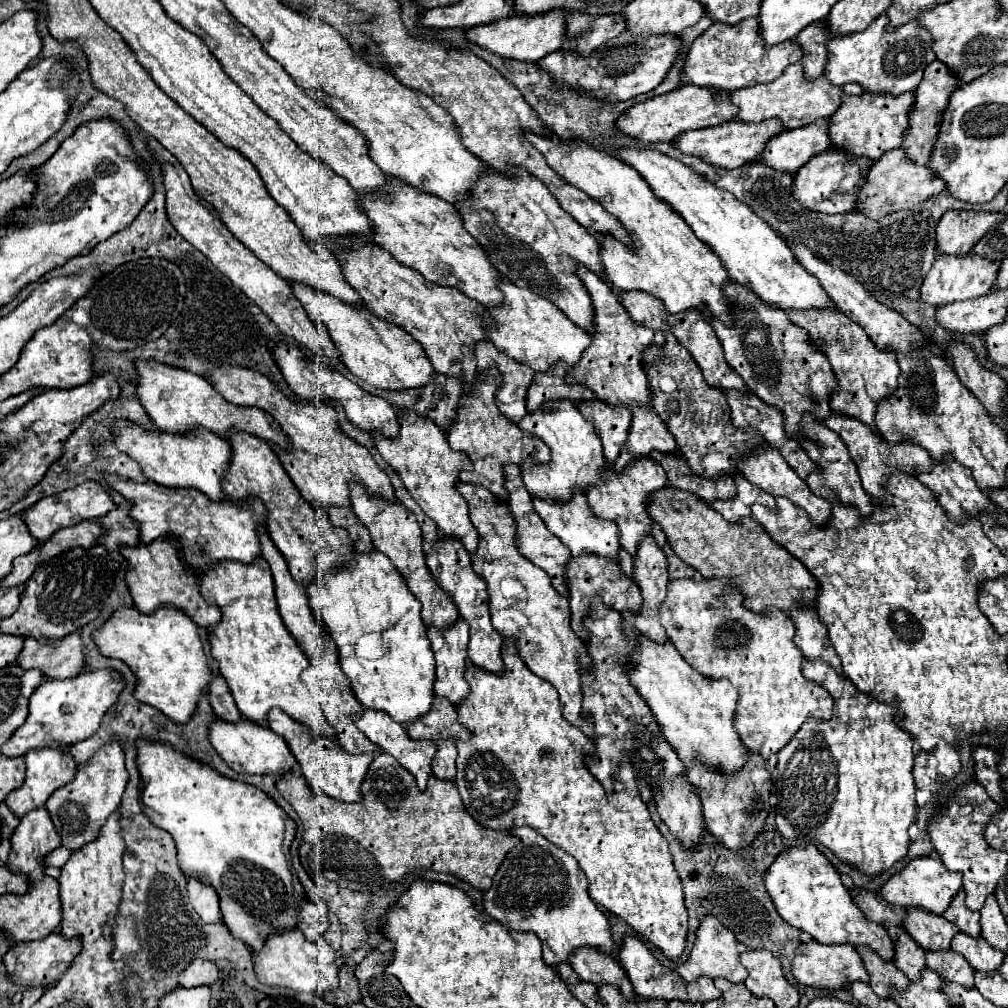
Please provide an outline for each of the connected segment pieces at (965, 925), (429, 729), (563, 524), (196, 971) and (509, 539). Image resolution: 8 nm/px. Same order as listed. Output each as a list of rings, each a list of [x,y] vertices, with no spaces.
[[[961,889],[955,899],[951,901],[951,907],[943,913],[943,917],[947,921],[951,921],[959,931],[967,933],[967,935],[975,935],[979,937],[981,935],[981,923],[979,923],[979,913],[971,911],[967,905],[965,905],[965,891]]]
[[[437,695],[429,715],[419,719],[419,723],[411,723],[411,727],[405,727],[405,729],[409,737],[417,741],[425,741],[425,739],[463,741],[471,737],[471,733],[457,723],[457,709],[451,707],[451,703],[445,703],[445,699],[439,699]]]
[[[577,495],[575,503],[565,503],[565,507],[559,507],[555,503],[543,503],[541,499],[533,499],[533,503],[535,503],[535,511],[545,521],[547,529],[553,535],[557,535],[559,539],[563,539],[563,543],[567,543],[567,547],[571,549],[573,557],[599,555],[599,557],[607,557],[607,559],[619,563],[619,551],[621,551],[619,529],[615,527],[615,523],[599,519],[593,513],[591,505],[587,503],[585,495]]]
[[[195,959],[179,977],[181,987],[201,987],[201,985],[213,985],[219,979],[219,969],[213,961],[207,959]]]
[[[457,483],[457,489],[469,503],[469,517],[479,531],[479,547],[473,555],[473,571],[487,583],[491,623],[495,631],[507,641],[513,639],[517,655],[537,675],[549,681],[561,699],[563,717],[579,727],[589,739],[595,739],[591,717],[583,715],[583,683],[581,673],[591,669],[591,657],[587,655],[581,639],[571,631],[571,609],[567,599],[555,595],[549,583],[549,575],[523,559],[515,547],[515,521],[511,519],[509,507],[499,507],[485,487],[469,483]]]

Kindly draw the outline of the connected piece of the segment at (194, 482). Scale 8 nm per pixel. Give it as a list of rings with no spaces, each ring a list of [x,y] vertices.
[[[127,421],[115,423],[115,433],[117,433],[115,443],[123,453],[127,453],[131,459],[135,459],[143,467],[143,473],[151,481],[155,481],[157,485],[163,485],[163,487],[173,487],[173,489],[197,489],[197,491],[205,493],[211,501],[225,499],[223,477],[227,475],[231,457],[233,457],[229,441],[215,439],[215,435],[207,435],[207,431],[199,431],[199,435],[167,435],[163,431],[143,431],[139,427],[123,427],[123,423],[127,423]]]

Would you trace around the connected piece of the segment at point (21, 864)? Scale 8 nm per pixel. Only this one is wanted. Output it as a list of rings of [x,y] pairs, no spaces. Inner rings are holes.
[[[37,807],[21,817],[13,837],[13,851],[9,855],[11,871],[27,871],[31,881],[43,877],[43,855],[61,845],[51,815],[45,807]]]

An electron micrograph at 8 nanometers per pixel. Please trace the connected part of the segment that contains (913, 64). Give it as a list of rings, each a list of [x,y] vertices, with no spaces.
[[[877,17],[865,31],[845,35],[843,39],[833,39],[827,45],[827,65],[823,77],[833,85],[857,83],[867,93],[889,93],[901,95],[913,91],[923,77],[925,67],[935,61],[935,53],[931,51],[931,39],[927,39],[927,31],[917,27],[915,21],[895,29],[885,31],[887,17]]]

